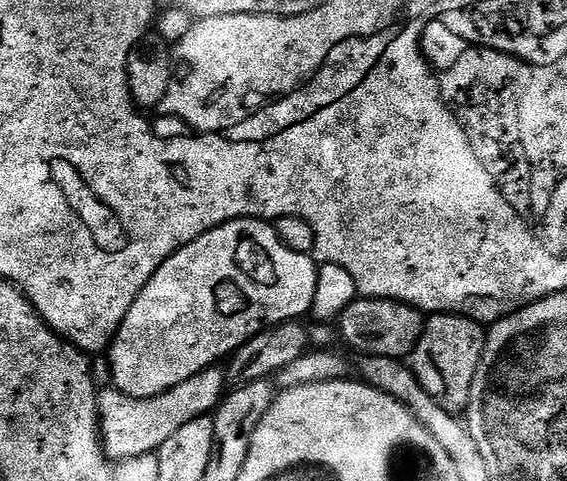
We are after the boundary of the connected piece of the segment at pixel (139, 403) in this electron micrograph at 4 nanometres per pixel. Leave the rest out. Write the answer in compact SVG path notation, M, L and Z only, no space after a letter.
M219 365L207 367L201 373L197 373L197 377L189 377L189 381L181 381L181 385L148 399L129 397L124 391L114 389L100 390L99 435L103 439L103 452L107 454L108 459L118 461L129 457L154 455L161 445L165 445L165 441L169 441L169 437L173 437L173 433L177 433L177 429L189 425L189 421L197 421L197 417L211 415L215 408L222 403L223 396L229 387L228 372L224 368L222 371L221 368L222 366Z

